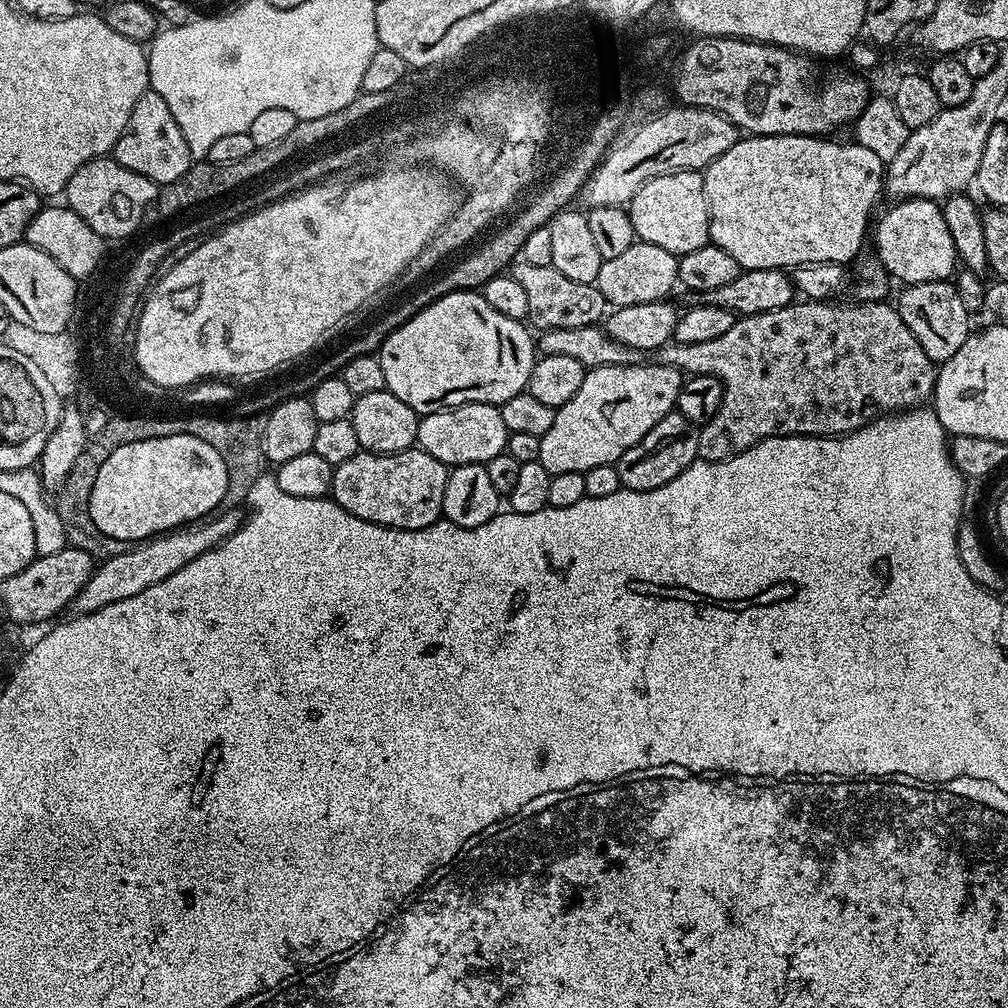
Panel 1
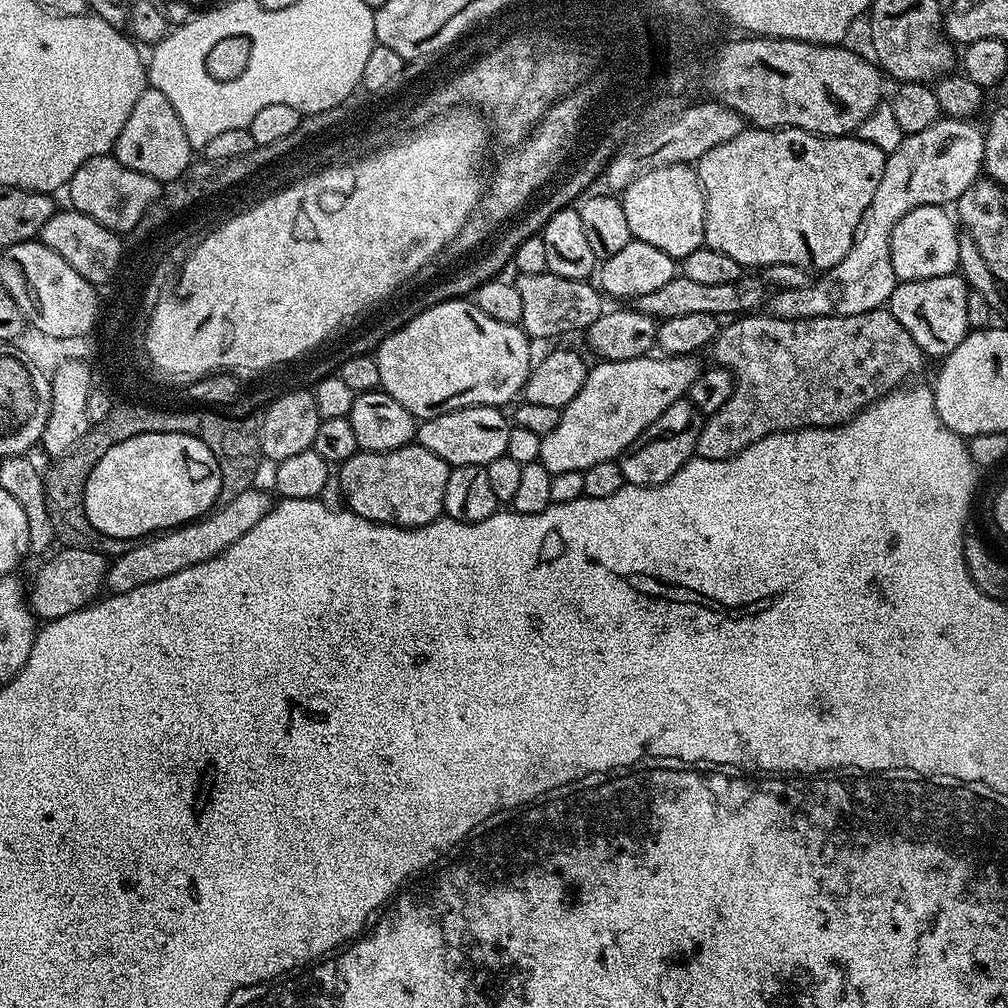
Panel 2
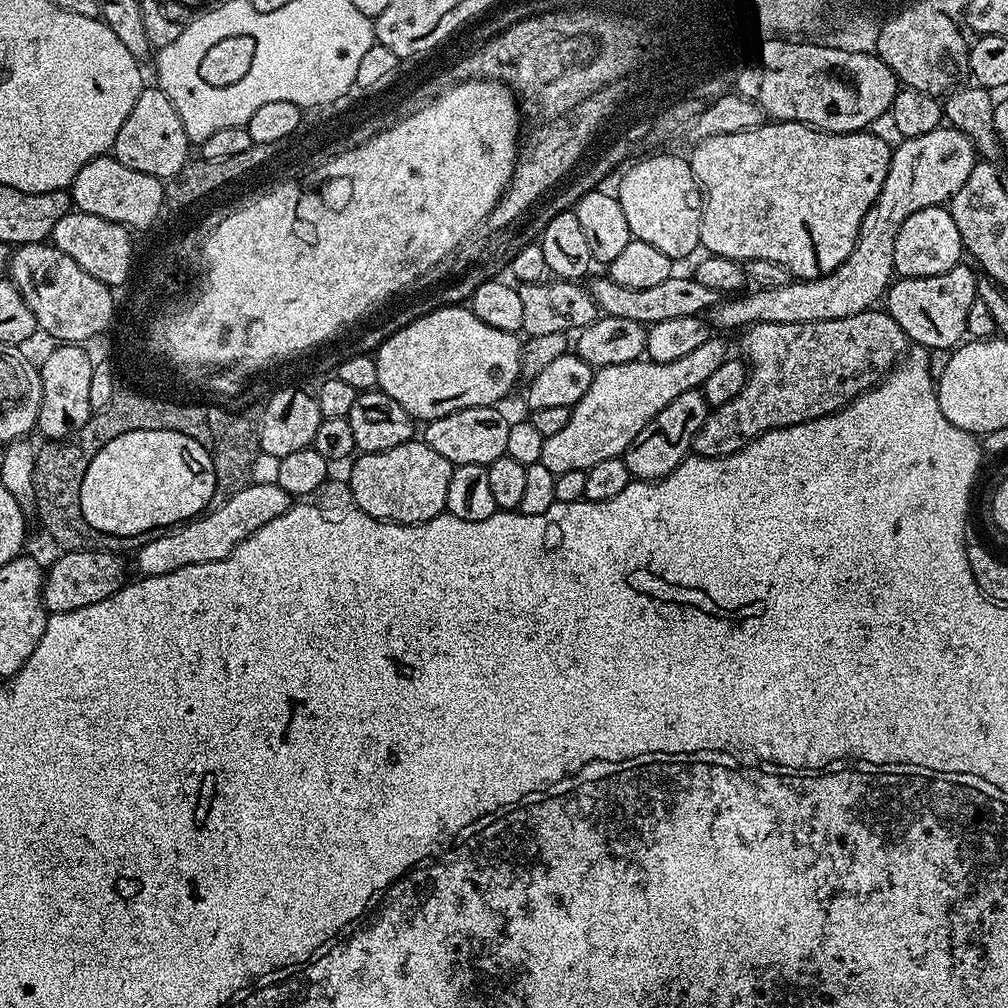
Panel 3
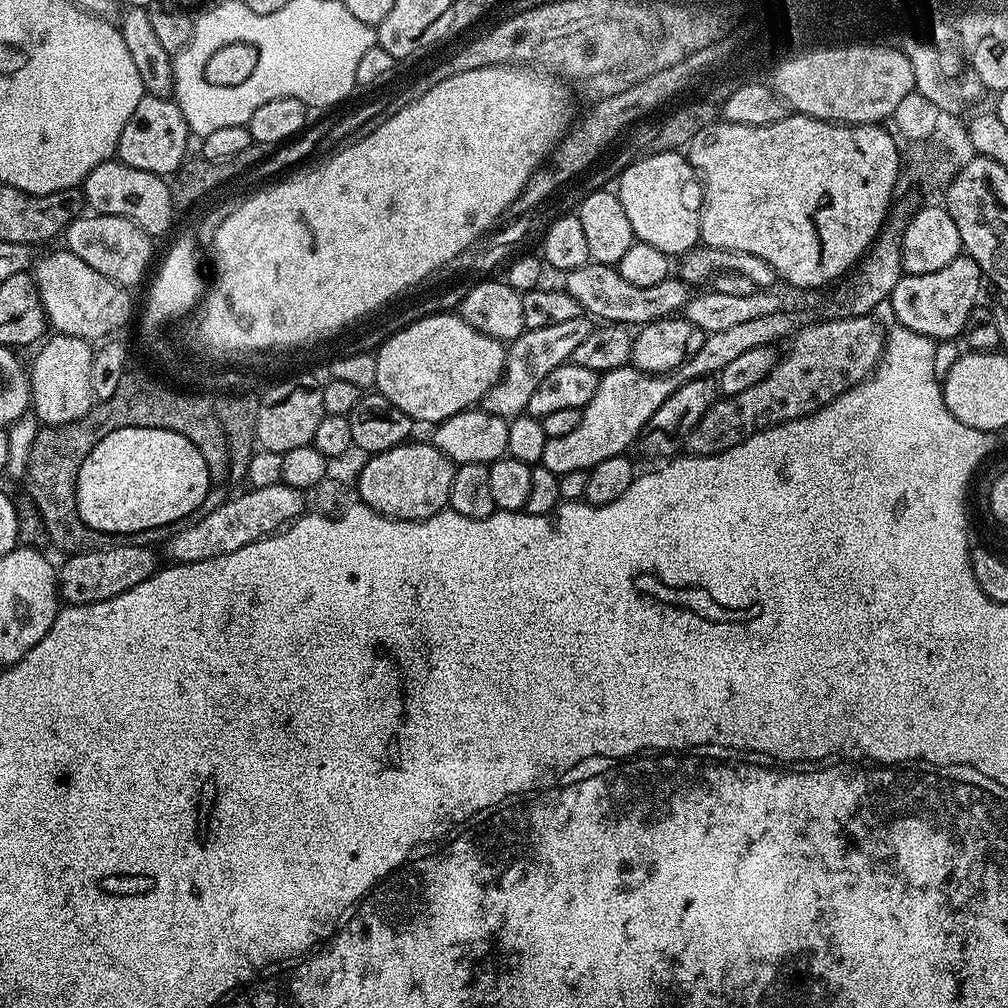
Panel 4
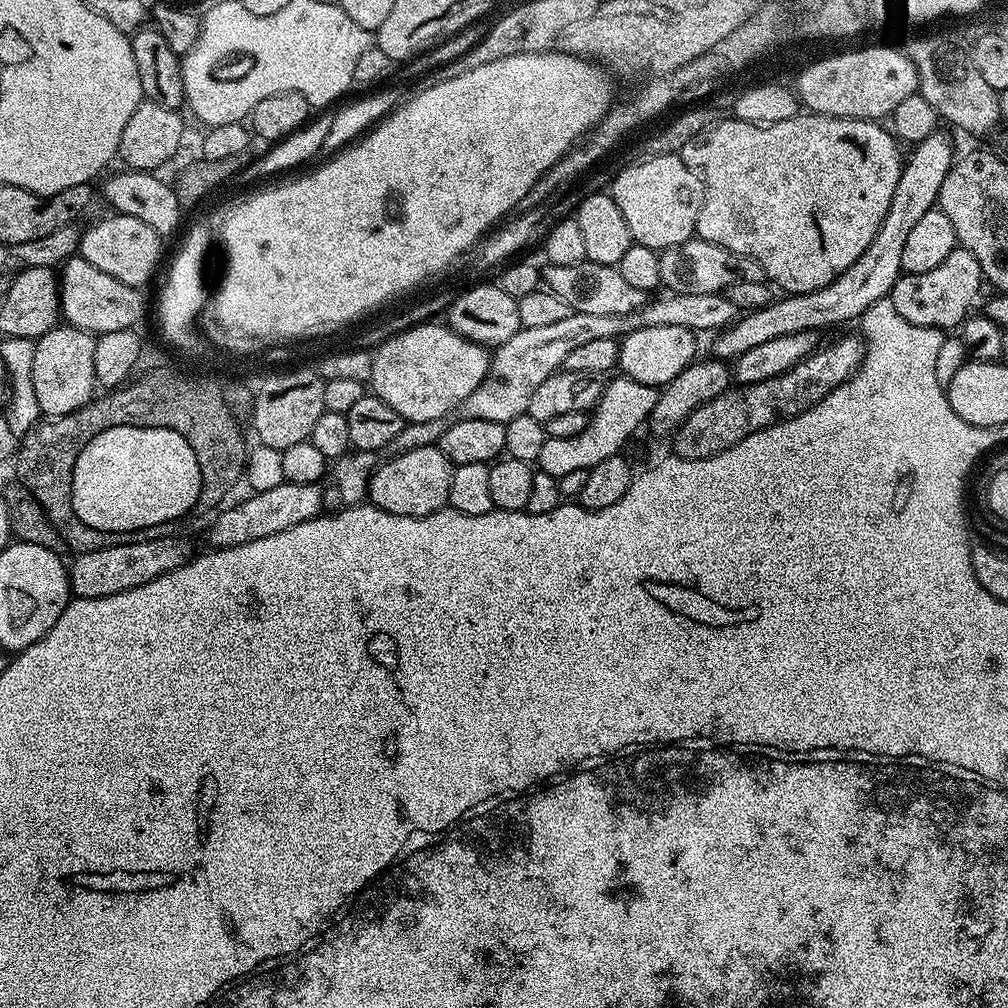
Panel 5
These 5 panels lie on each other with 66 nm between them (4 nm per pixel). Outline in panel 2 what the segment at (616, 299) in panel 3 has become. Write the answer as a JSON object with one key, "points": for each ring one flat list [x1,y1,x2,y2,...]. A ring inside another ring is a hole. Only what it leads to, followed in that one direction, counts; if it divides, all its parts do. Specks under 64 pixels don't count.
{"points":[[677,274,673,280,666,282,666,286,661,286,659,290,654,290,651,294,642,294,642,298,638,298,634,302,634,306,642,314,650,314,657,322,679,318,686,314,710,314,717,318,739,318,765,307,766,292,764,296,764,290,766,290,766,284,756,274,742,274,734,282,715,286,699,284]]}

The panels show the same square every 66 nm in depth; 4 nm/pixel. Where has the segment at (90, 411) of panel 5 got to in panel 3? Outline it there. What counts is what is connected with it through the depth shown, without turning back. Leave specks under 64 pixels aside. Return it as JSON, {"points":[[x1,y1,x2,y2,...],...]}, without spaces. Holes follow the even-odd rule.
{"points":[[79,428,73,436,66,440,48,442,37,451,36,465,34,466,34,494,36,495,35,515,44,523,46,531,52,535,56,544,61,544,61,549,80,552,81,550,95,550,97,552,123,551,122,545,127,544,125,536,111,536,105,532,94,530,90,522,82,514,80,505,80,487,82,478,86,474,86,466,94,458,95,452,86,452,82,442,82,429]]}

